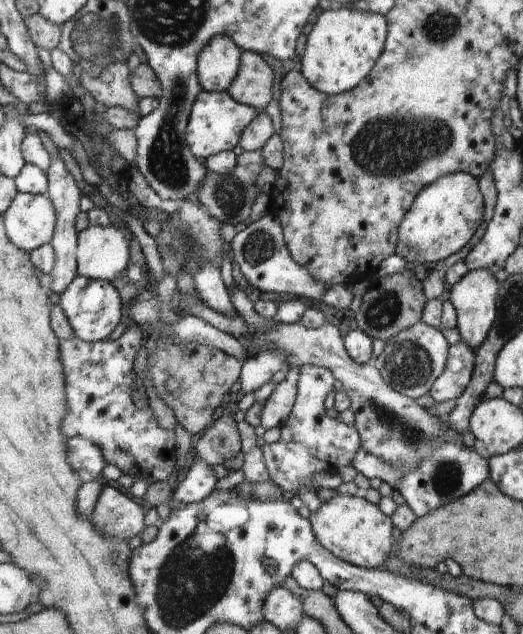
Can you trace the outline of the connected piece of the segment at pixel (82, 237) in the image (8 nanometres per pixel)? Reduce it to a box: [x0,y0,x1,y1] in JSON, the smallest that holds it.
[77,225,130,282]

